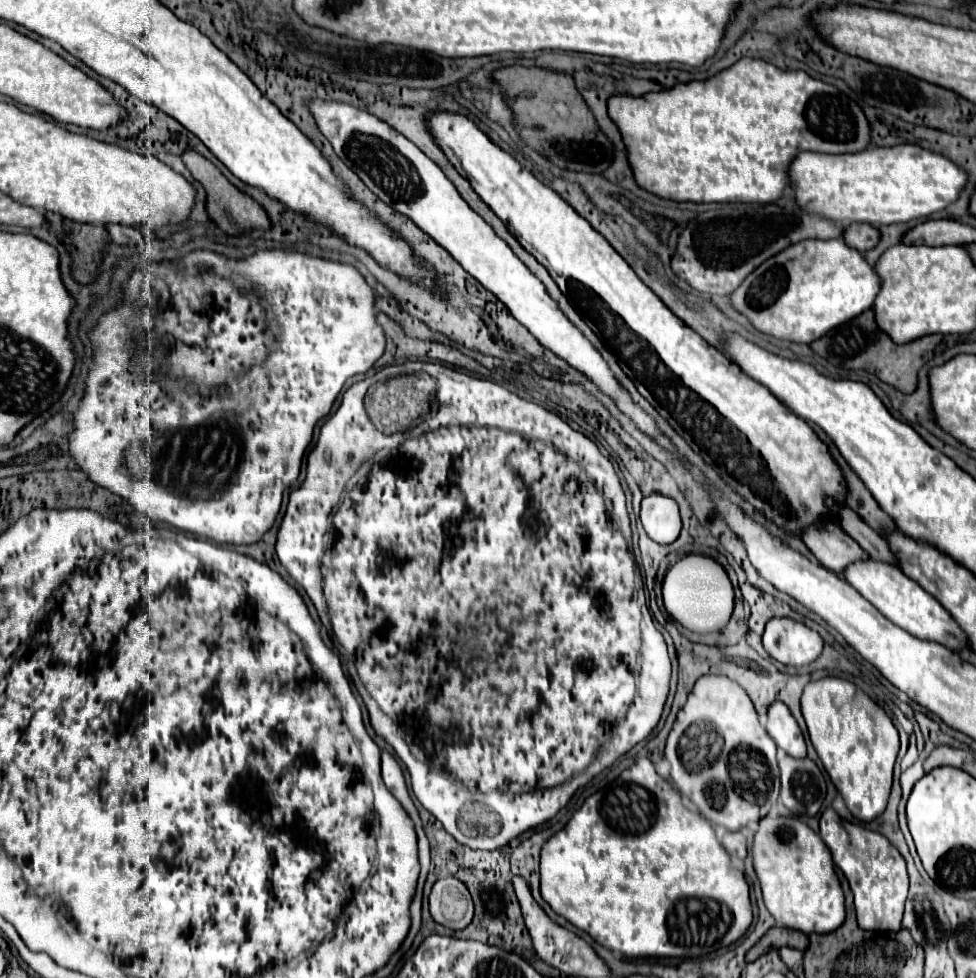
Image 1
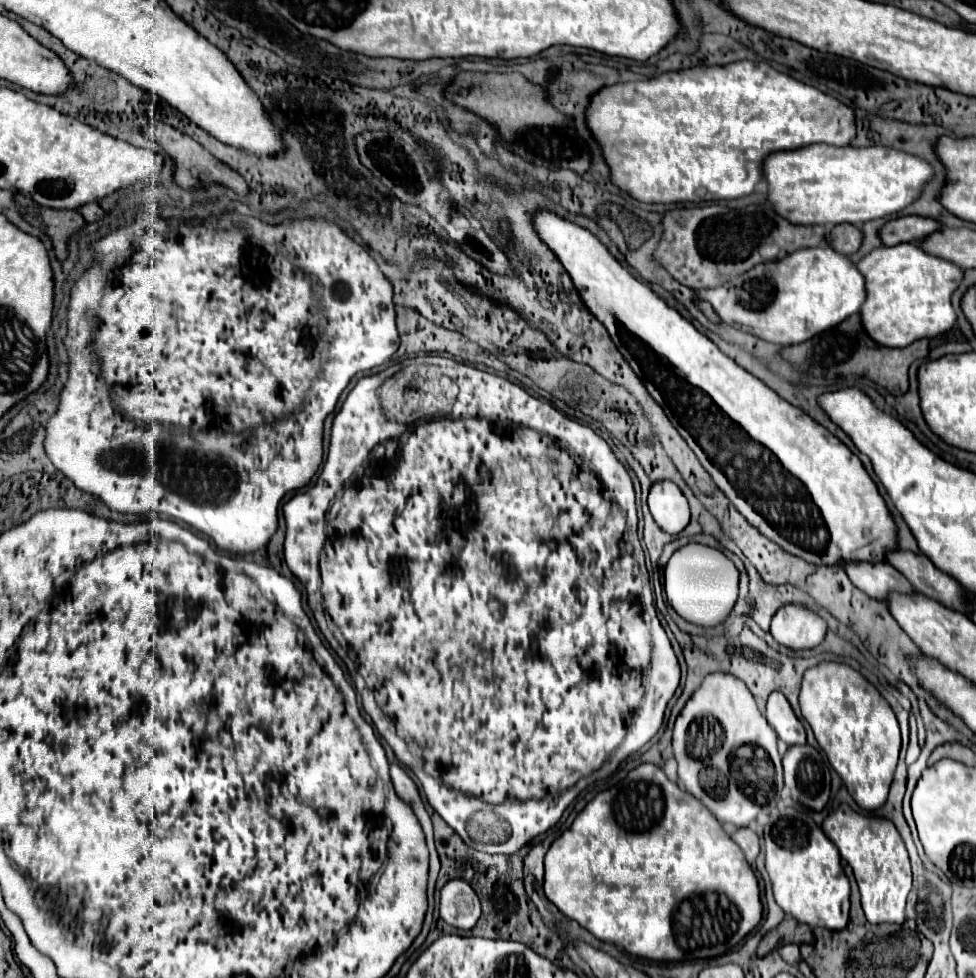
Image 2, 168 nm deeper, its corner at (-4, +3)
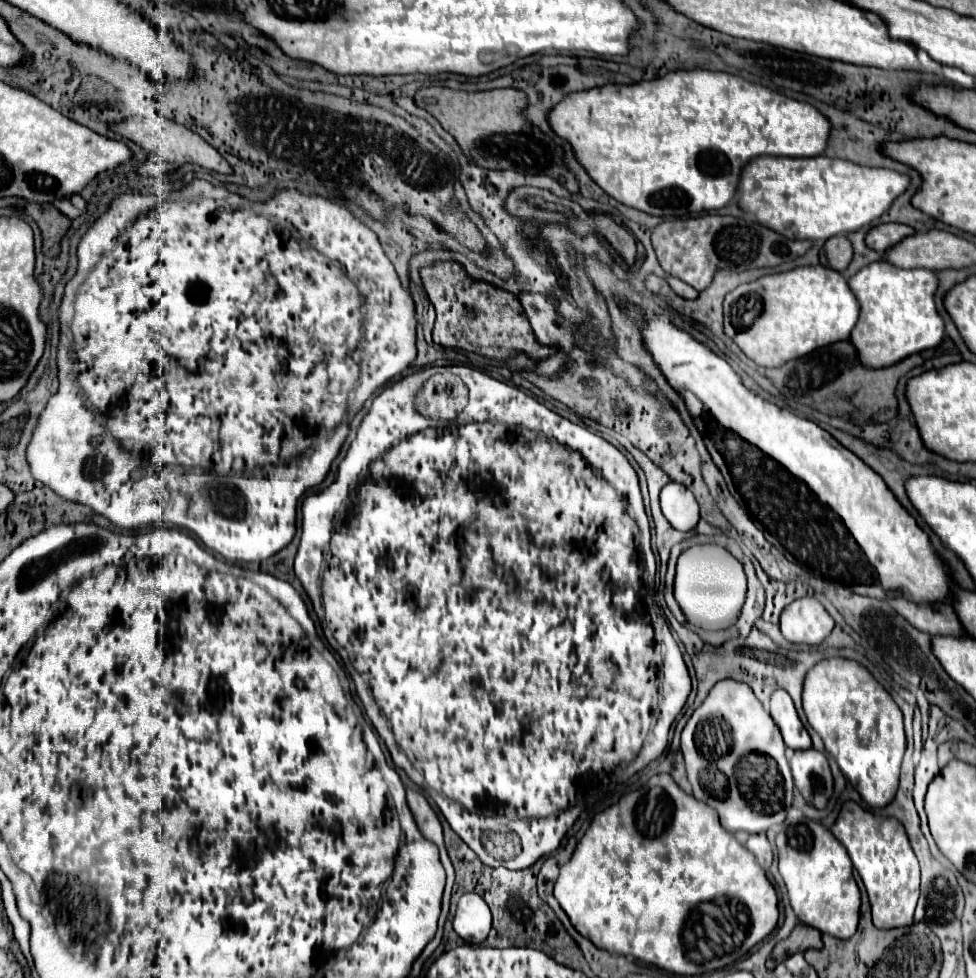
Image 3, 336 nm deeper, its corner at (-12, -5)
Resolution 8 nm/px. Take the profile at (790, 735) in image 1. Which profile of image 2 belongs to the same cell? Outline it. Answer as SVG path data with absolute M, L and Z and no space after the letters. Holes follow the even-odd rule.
M772 692L770 694L764 716L770 722L770 726L776 730L778 738L784 740L786 744L790 744L790 746L792 744L798 744L798 746L806 744L804 726L796 718L790 702L786 700L786 696L782 692Z

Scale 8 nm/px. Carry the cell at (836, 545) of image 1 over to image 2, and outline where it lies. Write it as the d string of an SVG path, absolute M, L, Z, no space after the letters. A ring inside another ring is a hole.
M842 560L840 564L846 570L850 582L854 582L854 586L858 586L862 592L866 592L876 600L884 600L888 590L900 590L900 592L914 590L910 582L888 562Z

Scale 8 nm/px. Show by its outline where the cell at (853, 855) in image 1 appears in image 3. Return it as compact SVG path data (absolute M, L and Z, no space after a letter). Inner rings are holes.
M848 800L842 804L832 834L844 844L854 868L864 880L872 904L874 926L884 930L910 926L914 922L914 908L920 894L920 868L904 826L892 816L876 816Z

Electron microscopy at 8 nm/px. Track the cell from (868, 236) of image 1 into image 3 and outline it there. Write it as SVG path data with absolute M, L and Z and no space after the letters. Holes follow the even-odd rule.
M846 236L828 238L824 242L822 250L824 250L824 264L830 266L832 270L842 272L850 264L850 260L852 260L852 246L850 246Z

